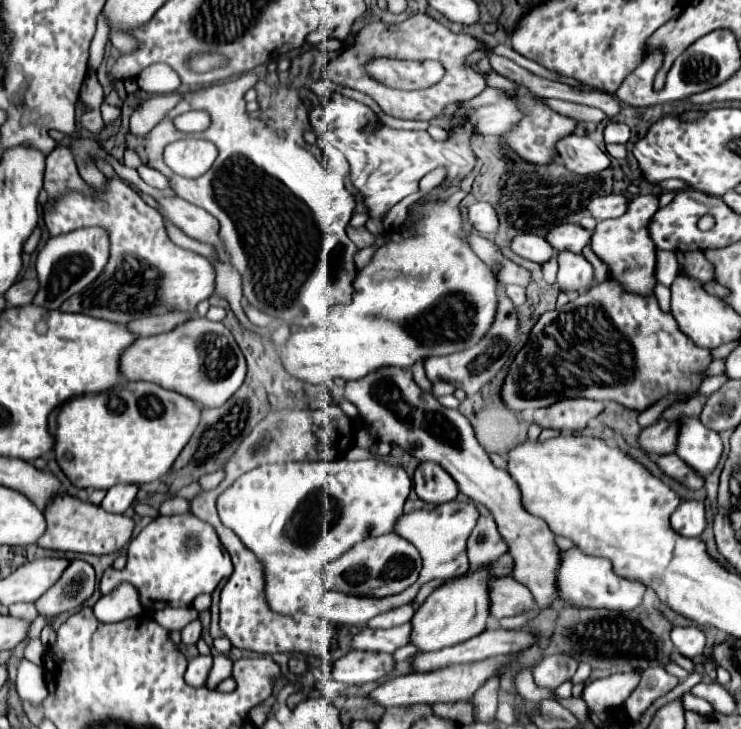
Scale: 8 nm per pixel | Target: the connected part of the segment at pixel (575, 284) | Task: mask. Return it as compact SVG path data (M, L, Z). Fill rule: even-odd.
M558 253L558 263L560 263L560 269L558 269L556 283L560 291L580 293L592 287L594 271L592 271L592 265L582 255Z

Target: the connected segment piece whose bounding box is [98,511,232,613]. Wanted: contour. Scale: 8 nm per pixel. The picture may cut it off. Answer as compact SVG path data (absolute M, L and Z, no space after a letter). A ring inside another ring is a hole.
M190 511L172 517L158 517L148 527L144 527L130 543L128 563L122 571L108 567L100 579L100 593L110 593L122 581L132 583L140 591L140 601L146 611L158 611L162 607L190 607L194 597L200 593L212 593L216 585L232 575L232 561L224 545L220 543L214 527ZM194 535L200 545L194 551L188 551L184 541Z

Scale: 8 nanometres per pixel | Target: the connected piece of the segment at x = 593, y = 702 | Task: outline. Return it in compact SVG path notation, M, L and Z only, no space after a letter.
M636 671L616 673L610 677L604 677L604 679L596 679L596 681L590 681L582 689L580 697L586 701L590 713L612 711L624 703L624 699L638 685L638 679L640 679L640 675Z

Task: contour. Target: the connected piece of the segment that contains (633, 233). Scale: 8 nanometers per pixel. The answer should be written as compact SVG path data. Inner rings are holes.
M636 195L628 201L628 211L620 219L608 219L598 223L590 241L592 251L610 267L610 275L632 293L652 295L652 287L656 283L656 247L646 225L658 209L658 196Z

